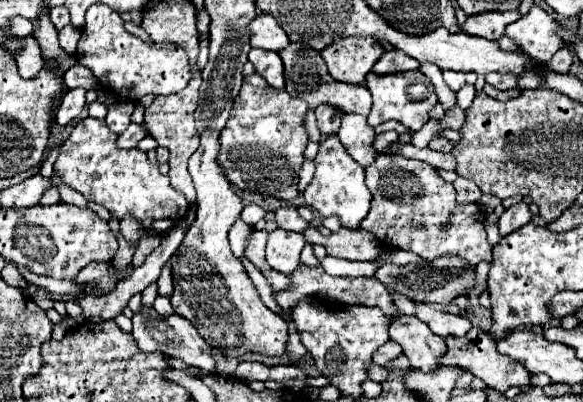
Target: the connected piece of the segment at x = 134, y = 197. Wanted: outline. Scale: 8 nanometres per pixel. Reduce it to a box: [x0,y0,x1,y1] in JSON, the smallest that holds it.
[55,118,187,234]

